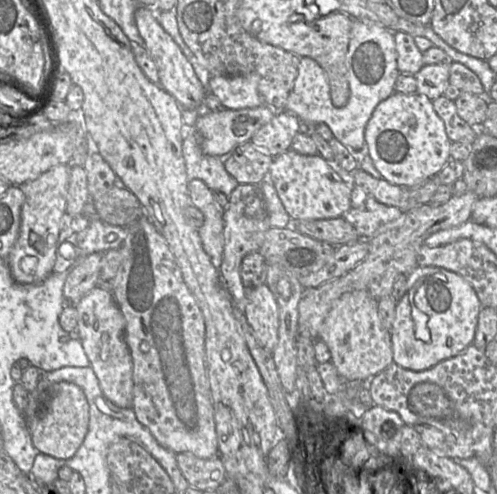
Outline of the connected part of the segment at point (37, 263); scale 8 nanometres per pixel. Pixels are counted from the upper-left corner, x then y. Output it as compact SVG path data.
M67 164L58 165L37 179L19 185L25 201L21 208L19 236L7 257L11 274L18 283L39 283L53 272L61 220L66 213L69 170Z

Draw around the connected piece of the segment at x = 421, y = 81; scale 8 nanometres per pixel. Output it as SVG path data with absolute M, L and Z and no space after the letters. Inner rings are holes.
M449 62L424 65L414 75L417 93L427 96L432 101L444 95L448 86L449 75Z

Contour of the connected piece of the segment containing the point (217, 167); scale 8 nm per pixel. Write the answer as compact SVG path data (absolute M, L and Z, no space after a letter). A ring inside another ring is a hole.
M195 128L185 131L182 146L188 180L199 179L212 191L229 196L239 183L226 171L224 162L217 156L203 153L200 137Z

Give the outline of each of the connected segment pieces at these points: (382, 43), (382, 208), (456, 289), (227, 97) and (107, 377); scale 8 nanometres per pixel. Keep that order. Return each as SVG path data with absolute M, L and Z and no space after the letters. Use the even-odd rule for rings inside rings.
M354 20L346 55L346 67L350 97L344 107L337 108L332 104L330 85L322 67L312 58L301 57L297 77L284 108L284 111L294 114L303 123L301 132L311 135L316 142L318 155L326 161L334 161L334 154L329 143L314 131L315 125L319 123L326 124L333 132L334 138L345 145L351 153L352 151L359 152L361 148L367 144L365 141L365 128L371 119L375 108L380 102L387 99L395 92L395 82L400 72L397 68L397 52L394 33L378 24Z
M354 187L350 209L343 215L358 232L360 239L370 239L384 225L402 216L399 208L380 203L365 190Z
M418 266L408 275L407 291L396 303L395 320L390 330L393 363L412 371L425 371L460 355L474 342L481 308L477 293L463 277L440 267Z
M212 76L207 91L220 100L224 109L239 110L263 105L255 83L243 76Z
M97 286L74 306L78 312L76 332L104 395L120 408L132 408L133 362L125 341L125 318L115 302L112 291Z

